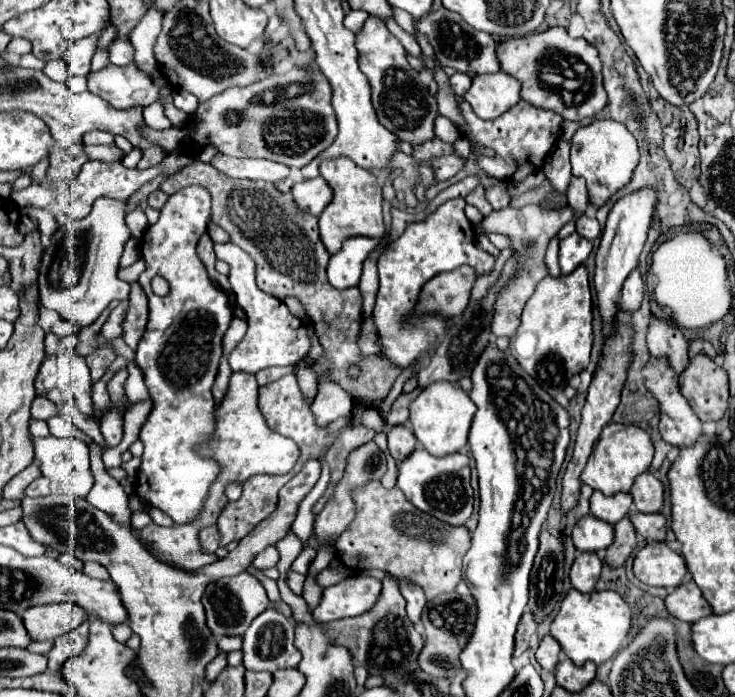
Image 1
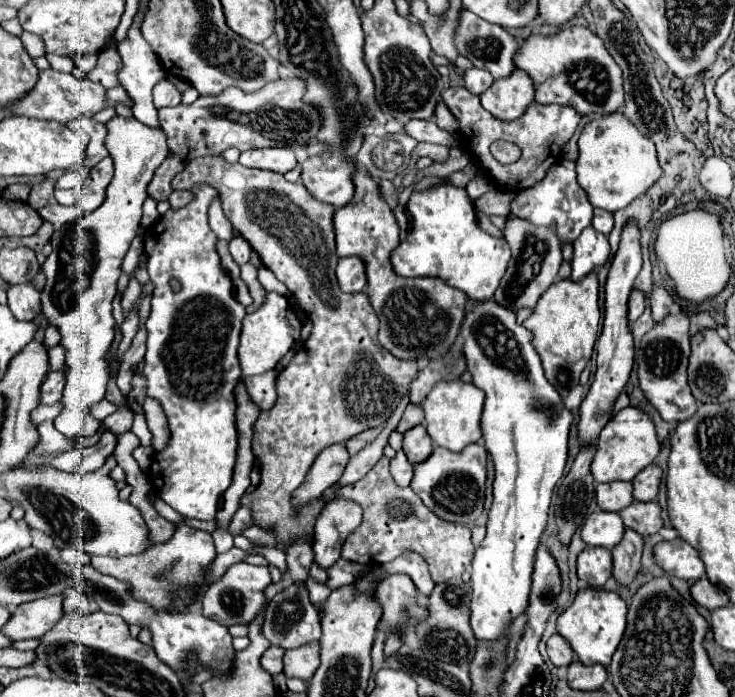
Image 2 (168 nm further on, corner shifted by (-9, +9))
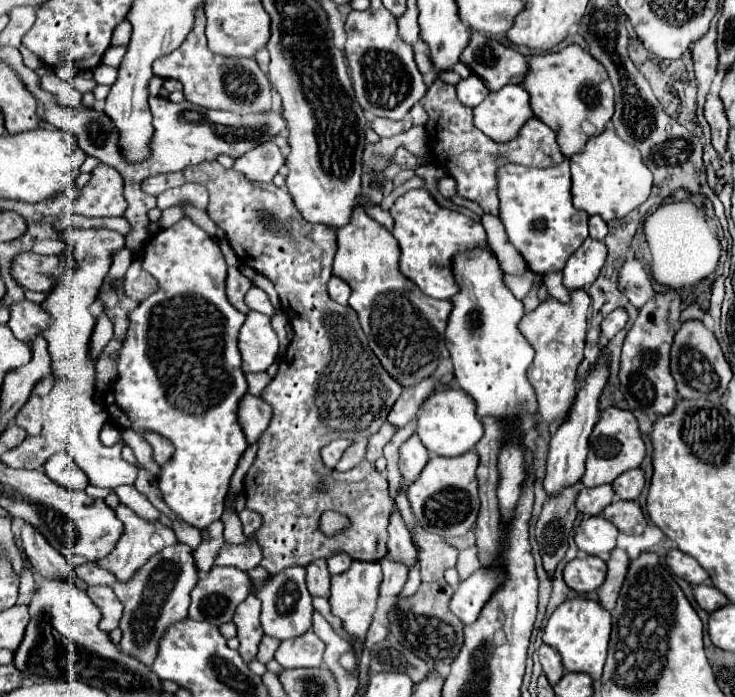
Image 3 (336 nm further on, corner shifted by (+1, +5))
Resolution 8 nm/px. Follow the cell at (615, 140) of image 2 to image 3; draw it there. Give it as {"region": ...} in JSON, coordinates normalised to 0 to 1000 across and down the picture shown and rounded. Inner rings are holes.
{"region":[[[823,185],[818,194],[801,199],[793,217],[777,222],[777,251],[780,294],[801,308],[818,308],[823,317],[845,314],[878,291],[888,263],[886,245],[872,231],[872,217],[850,205],[834,185]]]}

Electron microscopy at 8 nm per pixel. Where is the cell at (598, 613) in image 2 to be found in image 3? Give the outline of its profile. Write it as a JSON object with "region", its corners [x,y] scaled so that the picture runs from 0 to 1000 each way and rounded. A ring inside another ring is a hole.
{"region":[[[782,857],[766,862],[752,877],[739,905],[739,923],[755,928],[763,937],[771,963],[793,963],[801,966],[807,974],[815,974],[826,943],[829,908],[831,908],[831,879],[823,871],[818,871],[815,862]]]}

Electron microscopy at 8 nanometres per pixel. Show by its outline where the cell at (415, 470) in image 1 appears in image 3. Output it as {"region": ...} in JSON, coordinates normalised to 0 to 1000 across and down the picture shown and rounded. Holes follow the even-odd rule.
{"region":[[[646,647],[624,656],[586,656],[567,690],[554,699],[554,713],[567,750],[600,770],[616,770],[635,765],[652,736],[652,690],[649,690],[652,653]]]}

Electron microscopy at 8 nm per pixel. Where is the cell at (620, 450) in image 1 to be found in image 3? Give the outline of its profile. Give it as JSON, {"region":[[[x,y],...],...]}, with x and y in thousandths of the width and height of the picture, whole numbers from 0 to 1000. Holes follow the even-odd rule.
{"region":[[[829,584],[818,590],[818,601],[810,610],[804,627],[801,627],[801,656],[796,667],[796,679],[790,684],[790,693],[796,699],[812,699],[820,693],[834,693],[845,679],[864,673],[875,664],[880,653],[878,636],[869,621],[869,607],[859,590]]]}

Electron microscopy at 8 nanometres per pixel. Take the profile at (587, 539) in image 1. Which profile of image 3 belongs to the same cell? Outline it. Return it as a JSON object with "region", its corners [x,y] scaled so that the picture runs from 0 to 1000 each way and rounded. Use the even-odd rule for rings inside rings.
{"region":[[[810,739],[788,750],[788,756],[782,759],[782,779],[790,791],[820,799],[834,791],[839,768],[842,762],[834,750],[829,750],[818,739]]]}

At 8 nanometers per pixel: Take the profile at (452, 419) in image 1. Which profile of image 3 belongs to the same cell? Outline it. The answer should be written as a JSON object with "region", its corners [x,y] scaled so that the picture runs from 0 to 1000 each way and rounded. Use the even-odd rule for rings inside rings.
{"region":[[[605,558],[586,564],[570,587],[567,624],[573,627],[573,636],[586,653],[622,656],[641,647],[657,627],[657,610],[646,593],[646,575],[627,558]]]}

